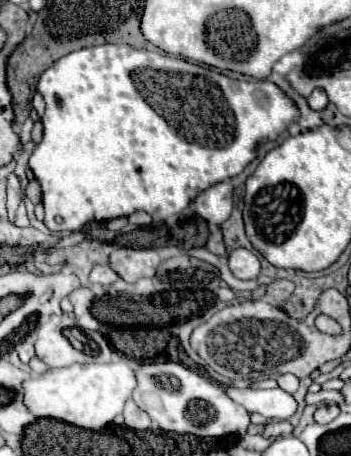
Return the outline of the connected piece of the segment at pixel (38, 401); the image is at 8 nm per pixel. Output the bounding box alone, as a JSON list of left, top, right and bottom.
[22,362,136,430]

